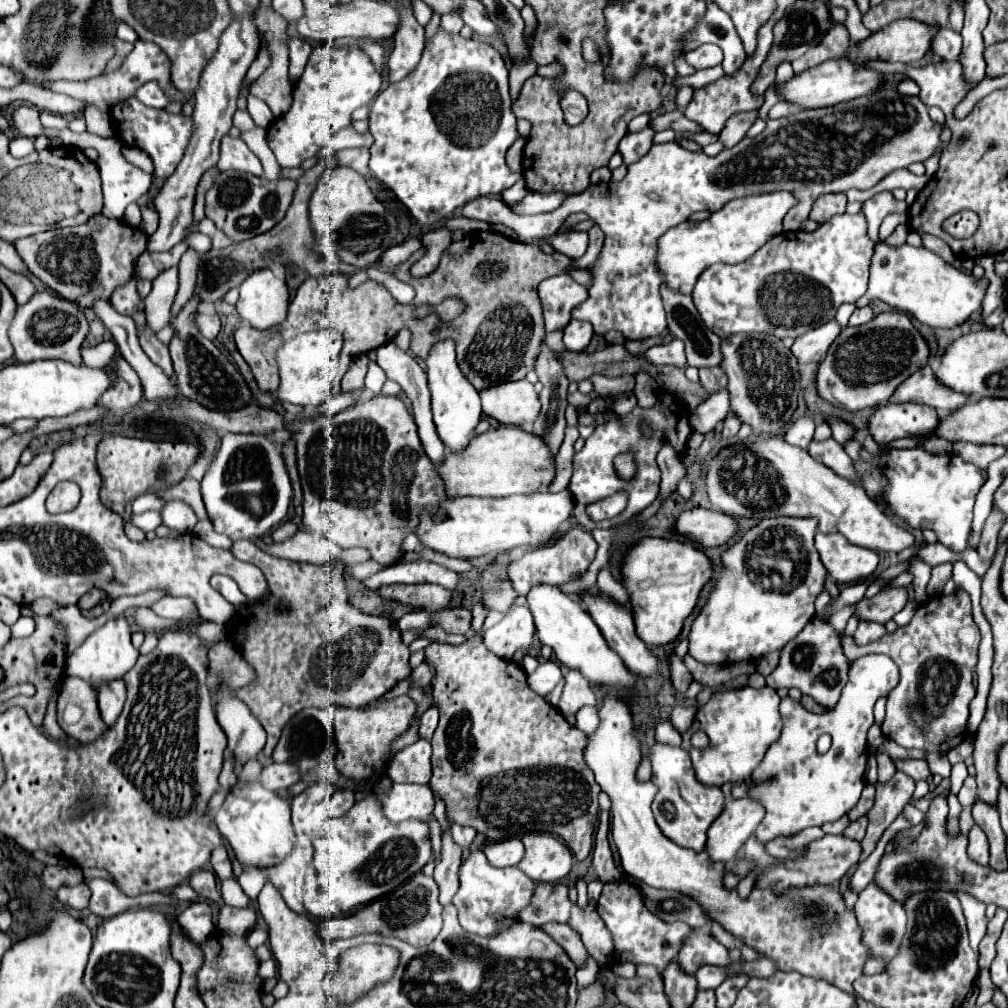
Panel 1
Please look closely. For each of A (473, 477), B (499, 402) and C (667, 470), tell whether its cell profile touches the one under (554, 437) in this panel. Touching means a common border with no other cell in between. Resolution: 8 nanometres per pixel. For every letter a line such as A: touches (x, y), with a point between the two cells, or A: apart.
A: touches (544, 442)
B: touches (538, 412)
C: apart

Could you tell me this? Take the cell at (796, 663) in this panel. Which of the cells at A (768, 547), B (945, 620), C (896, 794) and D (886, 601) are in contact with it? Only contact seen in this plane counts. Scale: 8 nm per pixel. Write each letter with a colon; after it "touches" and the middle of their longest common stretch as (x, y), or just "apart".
A: touches (796, 634)
B: touches (842, 647)
C: apart
D: apart

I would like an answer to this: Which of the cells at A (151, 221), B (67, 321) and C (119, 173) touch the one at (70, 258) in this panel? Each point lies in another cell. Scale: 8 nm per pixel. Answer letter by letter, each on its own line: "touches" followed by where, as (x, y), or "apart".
A: touches (143, 231)
B: touches (68, 300)
C: touches (110, 217)

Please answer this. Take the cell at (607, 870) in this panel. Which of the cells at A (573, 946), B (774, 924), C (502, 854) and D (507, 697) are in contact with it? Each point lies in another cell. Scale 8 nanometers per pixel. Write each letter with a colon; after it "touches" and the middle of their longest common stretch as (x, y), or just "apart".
A: apart
B: touches (609, 820)
C: apart
D: touches (595, 831)

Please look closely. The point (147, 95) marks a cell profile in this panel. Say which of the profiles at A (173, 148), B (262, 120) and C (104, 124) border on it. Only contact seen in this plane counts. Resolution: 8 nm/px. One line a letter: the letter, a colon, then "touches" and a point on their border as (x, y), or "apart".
A: touches (147, 105)
B: apart
C: apart

